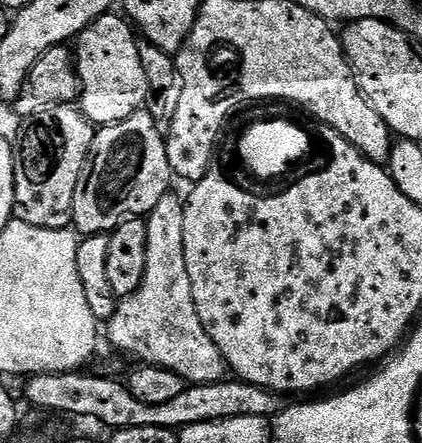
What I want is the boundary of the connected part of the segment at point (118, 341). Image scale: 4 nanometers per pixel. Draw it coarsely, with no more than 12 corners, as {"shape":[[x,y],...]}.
{"shape":[[182,195],[147,215],[143,284],[109,342],[189,384],[223,382],[183,256]]}

